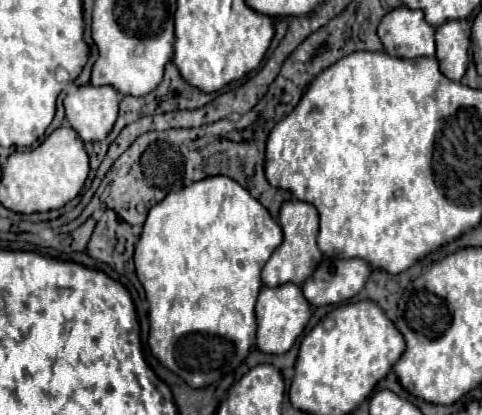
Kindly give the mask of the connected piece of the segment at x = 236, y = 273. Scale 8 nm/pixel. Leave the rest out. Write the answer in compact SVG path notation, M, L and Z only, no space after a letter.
M215 175L215 177L207 177L203 181L191 183L179 191L171 191L161 203L157 203L151 211L149 217L145 221L143 233L135 245L135 271L137 277L141 281L141 285L145 287L145 295L149 301L149 323L151 323L151 331L149 331L149 347L151 353L173 373L177 373L179 377L183 377L191 387L203 387L209 385L211 381L219 379L221 375L237 369L243 359L247 357L251 345L255 343L255 329L257 329L257 321L255 321L255 301L261 289L261 269L265 265L265 261L271 257L271 253L275 251L275 247L283 241L283 231L277 225L277 221L269 215L269 211L255 199L251 197L251 193L241 187L237 181L225 177L225 175Z

